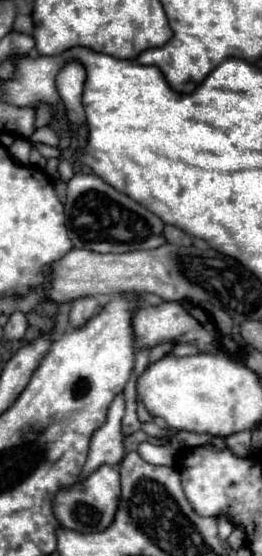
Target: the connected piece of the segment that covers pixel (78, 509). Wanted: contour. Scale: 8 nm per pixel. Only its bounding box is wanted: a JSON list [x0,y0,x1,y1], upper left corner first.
[55,466,121,534]

